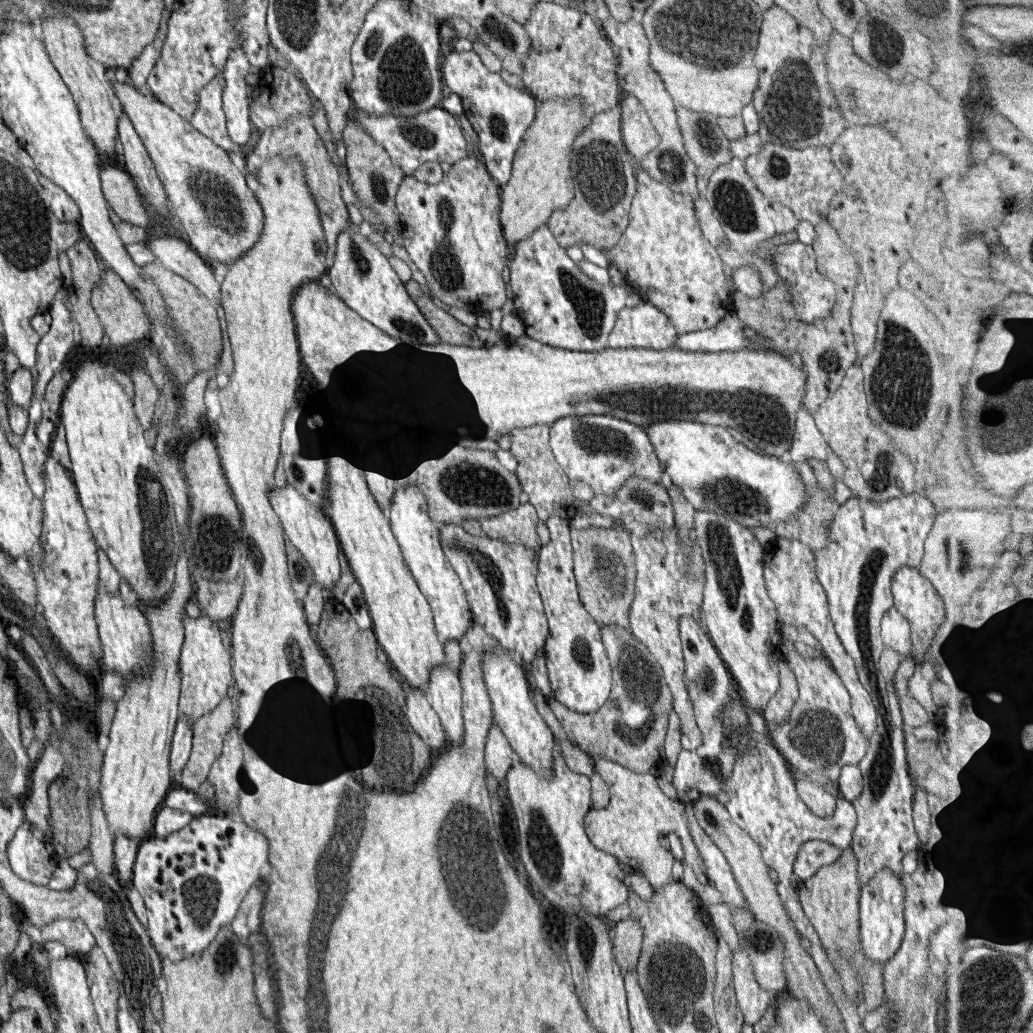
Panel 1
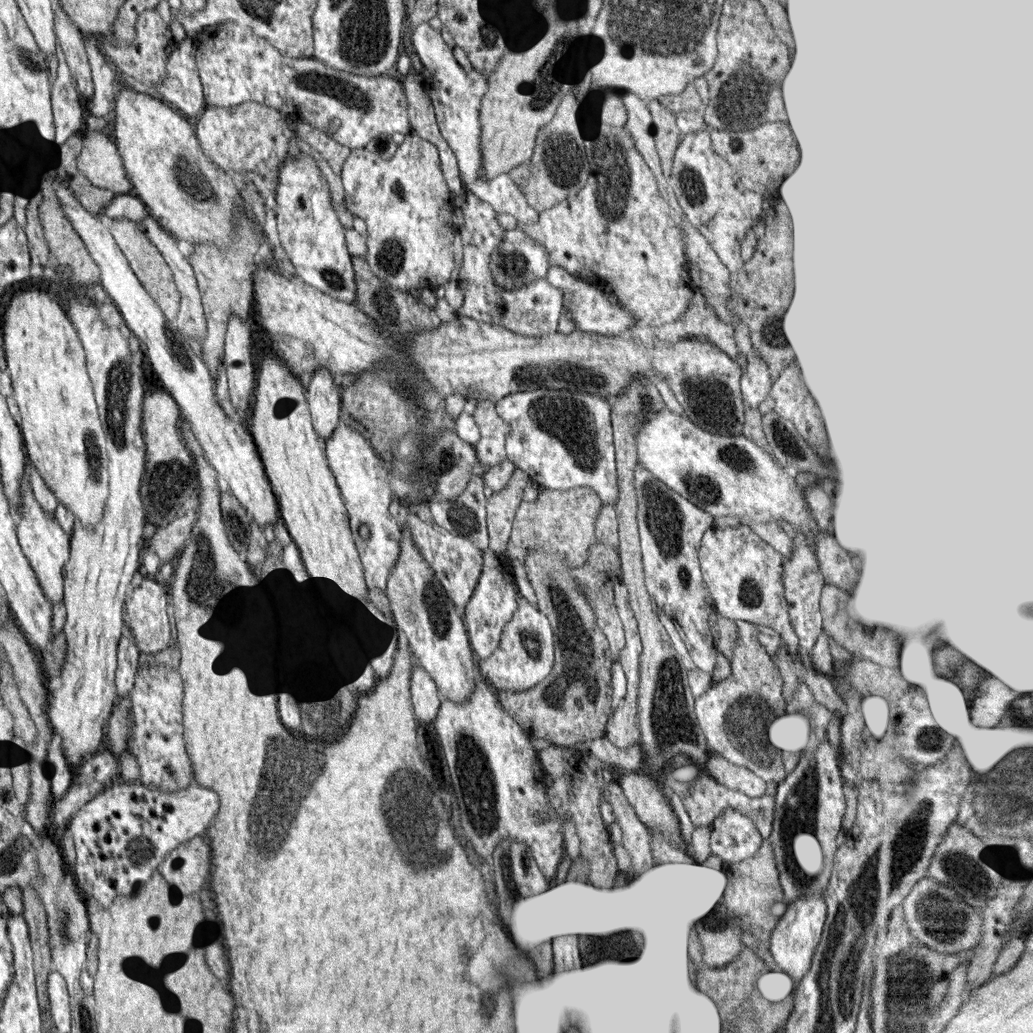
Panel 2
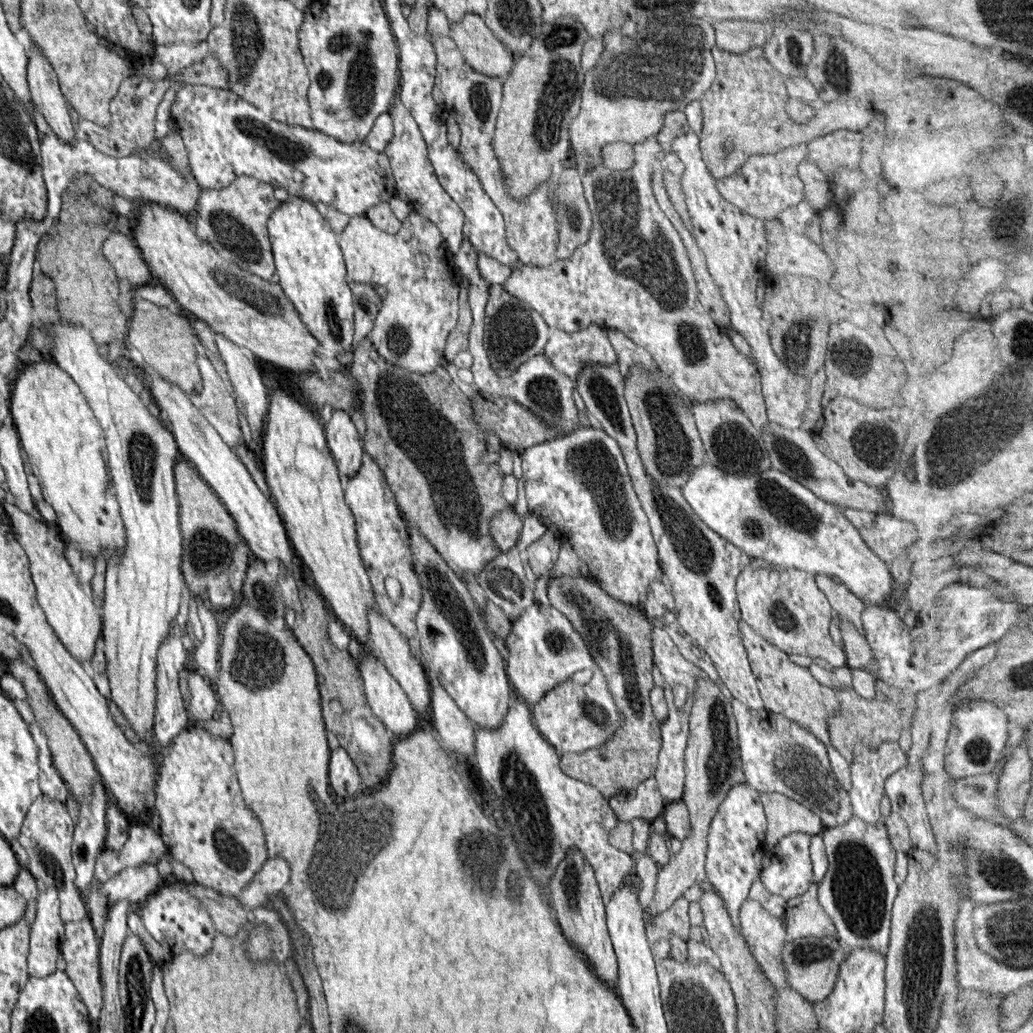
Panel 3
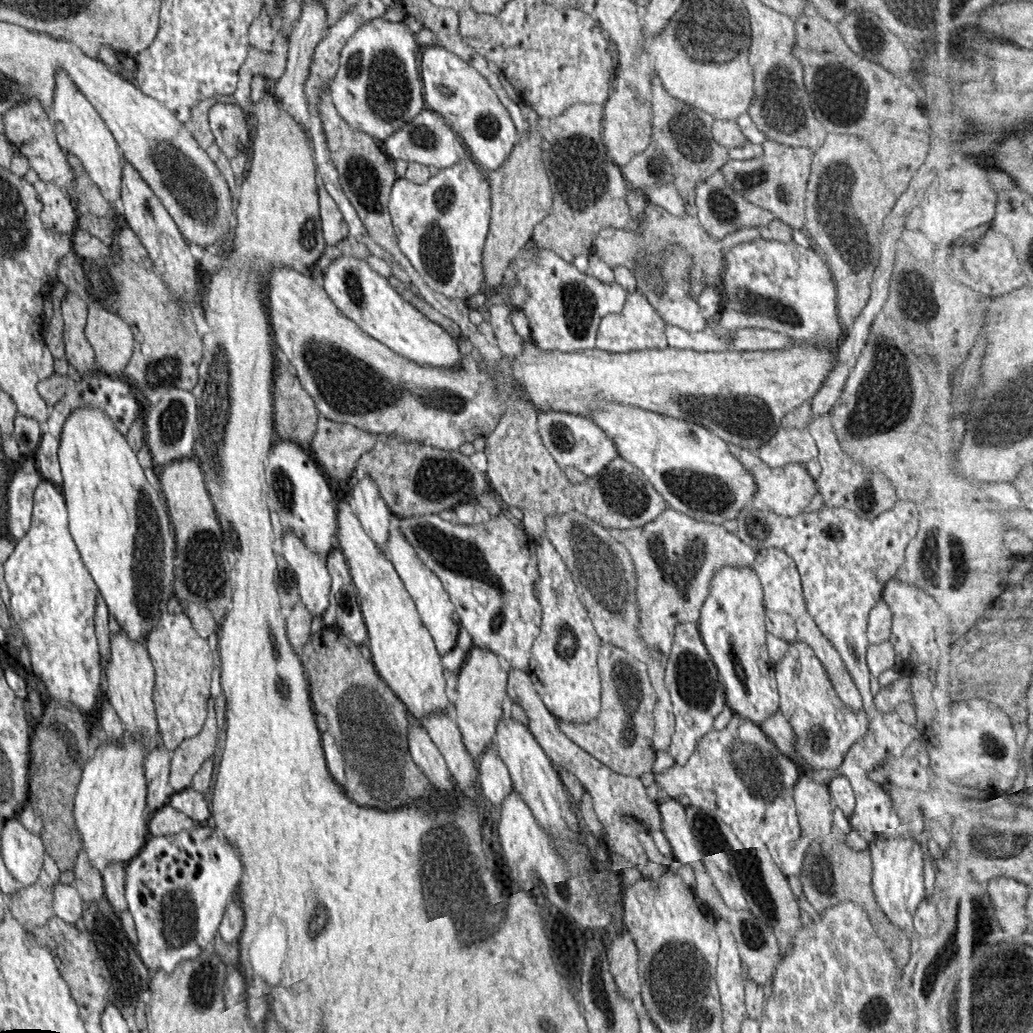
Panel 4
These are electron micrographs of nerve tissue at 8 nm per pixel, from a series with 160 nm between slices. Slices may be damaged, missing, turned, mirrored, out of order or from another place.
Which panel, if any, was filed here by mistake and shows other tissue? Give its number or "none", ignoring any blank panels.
none

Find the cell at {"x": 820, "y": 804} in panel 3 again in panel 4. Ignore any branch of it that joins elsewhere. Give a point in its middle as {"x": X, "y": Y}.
{"x": 825, "y": 729}

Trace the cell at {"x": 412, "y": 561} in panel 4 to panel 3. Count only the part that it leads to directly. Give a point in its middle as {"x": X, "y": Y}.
{"x": 383, "y": 532}

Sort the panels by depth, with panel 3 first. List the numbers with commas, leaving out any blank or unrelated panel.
3, 2, 1, 4

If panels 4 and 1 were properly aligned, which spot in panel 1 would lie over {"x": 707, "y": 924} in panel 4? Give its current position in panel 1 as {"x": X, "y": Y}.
{"x": 696, "y": 927}

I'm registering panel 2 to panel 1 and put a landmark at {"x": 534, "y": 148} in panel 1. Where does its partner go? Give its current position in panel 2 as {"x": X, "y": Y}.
{"x": 488, "y": 119}

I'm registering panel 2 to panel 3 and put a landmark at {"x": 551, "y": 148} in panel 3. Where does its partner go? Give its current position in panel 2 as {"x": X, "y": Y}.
{"x": 555, "y": 99}

